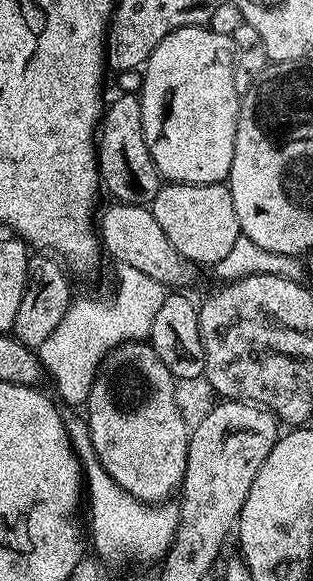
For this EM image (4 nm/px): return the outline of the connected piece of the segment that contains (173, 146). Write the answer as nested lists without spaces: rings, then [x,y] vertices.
[[[206,25],[180,27],[160,39],[141,73],[144,139],[158,172],[167,182],[179,185],[223,184],[232,167],[240,104],[240,95],[234,86],[234,38],[216,35]]]

